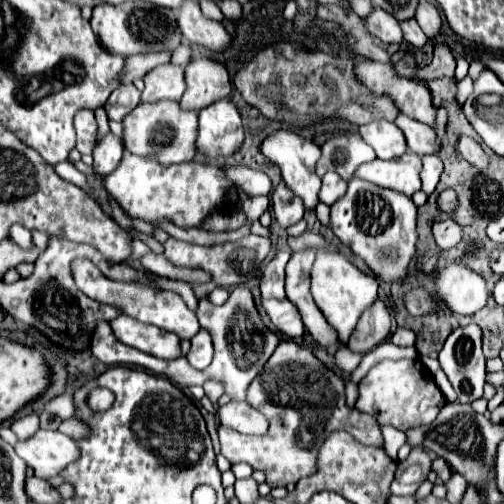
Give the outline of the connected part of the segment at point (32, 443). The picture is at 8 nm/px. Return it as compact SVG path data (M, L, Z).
M36 431L30 439L18 441L14 445L18 457L34 469L34 475L40 479L50 479L60 473L68 463L78 459L78 445L72 437L62 435L60 431Z

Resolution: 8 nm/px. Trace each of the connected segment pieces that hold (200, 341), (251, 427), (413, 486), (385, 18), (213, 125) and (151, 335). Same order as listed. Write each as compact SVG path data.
M202 327L194 337L192 337L192 347L186 355L188 363L194 367L194 369L206 369L212 361L212 339L210 339L210 333Z
M226 403L218 407L218 417L220 423L240 431L240 433L252 433L252 435L262 435L264 431L268 431L268 421L264 419L264 415L260 415L260 411L256 411L254 407L250 407L248 403Z
M412 449L410 457L398 463L396 477L392 483L392 495L412 497L420 487L420 483L426 481L428 471L430 471L430 455L422 449Z
M374 9L366 19L366 25L368 25L368 31L376 37L380 37L384 43L400 43L402 41L402 31L400 31L400 25L398 21L388 15L386 11L382 9Z
M220 99L200 109L198 151L210 157L232 155L244 139L242 119L232 99Z
M118 315L114 321L110 321L110 327L116 339L128 347L134 347L160 359L180 357L180 339L170 331L164 331L154 325L144 325L126 315Z

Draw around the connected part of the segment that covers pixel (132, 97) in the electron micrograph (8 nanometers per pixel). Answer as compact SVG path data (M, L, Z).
M130 83L130 85L122 85L116 91L112 91L104 109L108 113L108 119L122 121L124 115L128 115L128 111L132 111L138 103L140 103L140 91Z

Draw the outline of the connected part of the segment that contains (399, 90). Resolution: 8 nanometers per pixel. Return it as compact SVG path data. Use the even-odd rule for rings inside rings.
M366 59L354 65L354 73L358 81L374 95L388 95L394 105L408 117L426 125L434 125L436 109L432 105L428 89L414 79L400 77L392 63Z

